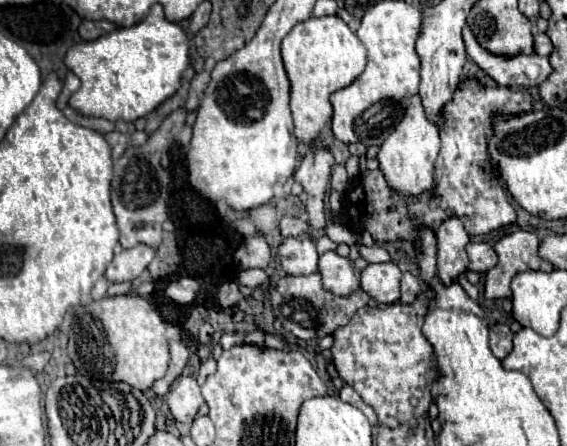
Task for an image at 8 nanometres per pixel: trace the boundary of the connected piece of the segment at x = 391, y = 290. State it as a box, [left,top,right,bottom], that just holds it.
[360,263,402,303]

